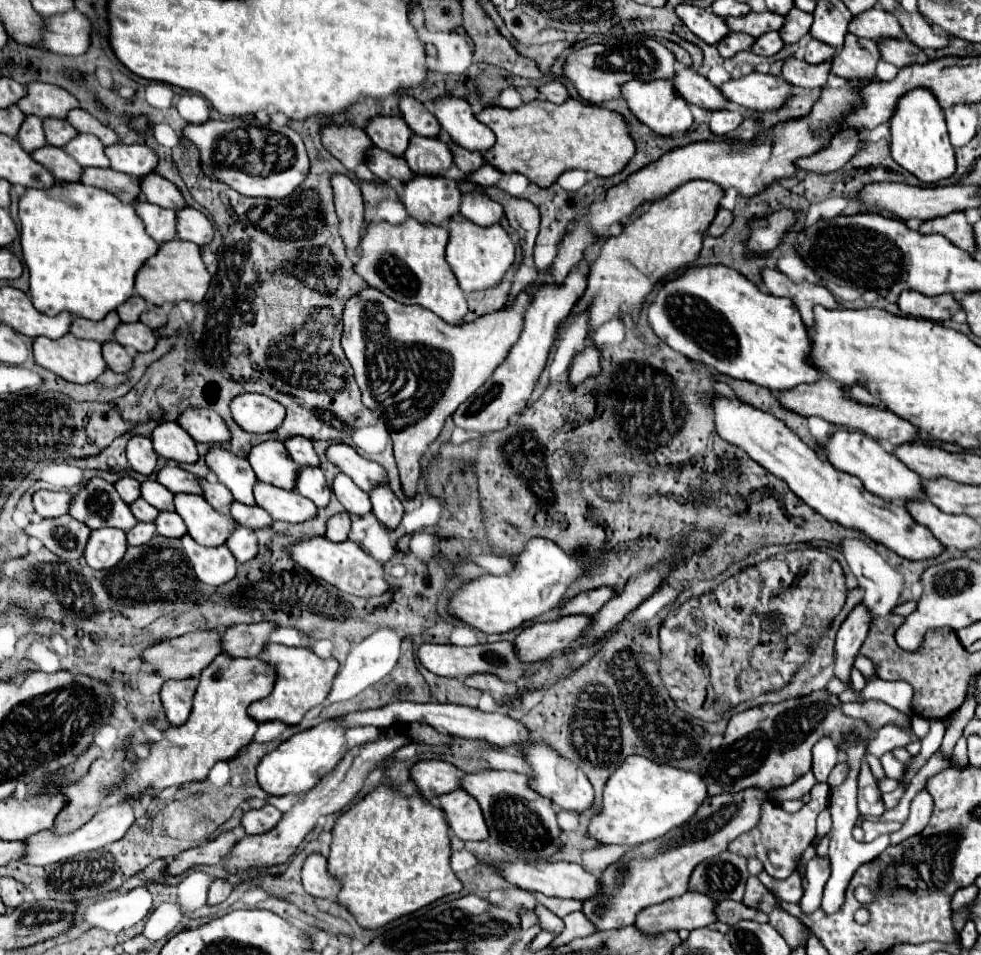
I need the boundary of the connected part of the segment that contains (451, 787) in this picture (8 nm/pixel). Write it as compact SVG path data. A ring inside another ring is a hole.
M421 761L411 767L411 779L425 797L439 797L461 789L461 771L447 761Z

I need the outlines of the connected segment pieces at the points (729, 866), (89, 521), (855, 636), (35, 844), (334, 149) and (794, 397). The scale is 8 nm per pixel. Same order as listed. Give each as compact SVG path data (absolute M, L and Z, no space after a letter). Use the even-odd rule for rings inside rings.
M725 851L699 863L693 869L689 877L689 891L709 895L709 899L715 903L725 899L741 901L747 877L747 859Z
M91 477L73 495L69 515L85 523L89 529L99 527L131 529L137 523L137 519L129 511L129 505L123 503L115 487L101 477Z
M859 603L843 621L843 625L837 633L837 643L835 643L835 653L837 653L835 677L849 681L849 671L851 671L853 659L859 653L859 647L863 645L863 641L867 637L871 617L873 617L873 613L865 607L865 603Z
M133 799L133 803L113 803L111 807L107 809L101 809L89 823L85 823L81 829L69 833L69 835L61 835L57 837L53 831L39 831L31 837L27 837L27 851L25 851L25 857L23 861L25 863L31 863L31 865L49 865L49 863L57 863L57 861L65 861L65 859L71 859L79 853L85 853L85 851L95 851L95 849L101 849L117 839L121 839L127 829L135 823L135 813L133 813L133 807L137 803L141 803L143 799Z
M327 125L323 129L321 141L323 147L353 173L359 165L367 163L367 153L373 149L369 135L363 129L351 125Z
M823 379L819 383L813 385L799 385L787 391L781 391L779 401L785 409L795 411L803 417L823 417L829 423L837 423L837 425L847 425L851 429L857 429L865 435L871 435L873 439L889 439L895 447L907 441L917 441L919 437L919 429L913 427L909 421L893 415L889 409L879 409L879 407L865 407L861 403L857 403L855 399L851 399L841 387L839 383L835 383L833 379Z

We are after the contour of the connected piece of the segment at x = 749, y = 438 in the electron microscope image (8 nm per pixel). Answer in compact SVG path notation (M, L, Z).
M719 399L713 403L713 411L717 433L725 441L741 447L769 473L787 481L791 491L825 519L841 523L845 529L861 531L871 541L889 547L907 561L935 559L945 551L945 545L937 543L937 539L933 539L933 533L927 527L921 527L909 515L903 503L885 503L885 499L869 495L857 477L837 471L827 459L821 459L783 421L737 399Z

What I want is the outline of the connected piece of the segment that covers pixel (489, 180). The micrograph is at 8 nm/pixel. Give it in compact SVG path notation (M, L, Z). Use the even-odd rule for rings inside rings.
M485 163L485 167L481 167L479 171L475 171L473 175L467 175L467 179L471 179L473 183L477 185L483 185L483 187L491 187L491 185L497 185L497 181L503 177L503 173L499 169L495 169L493 165Z

